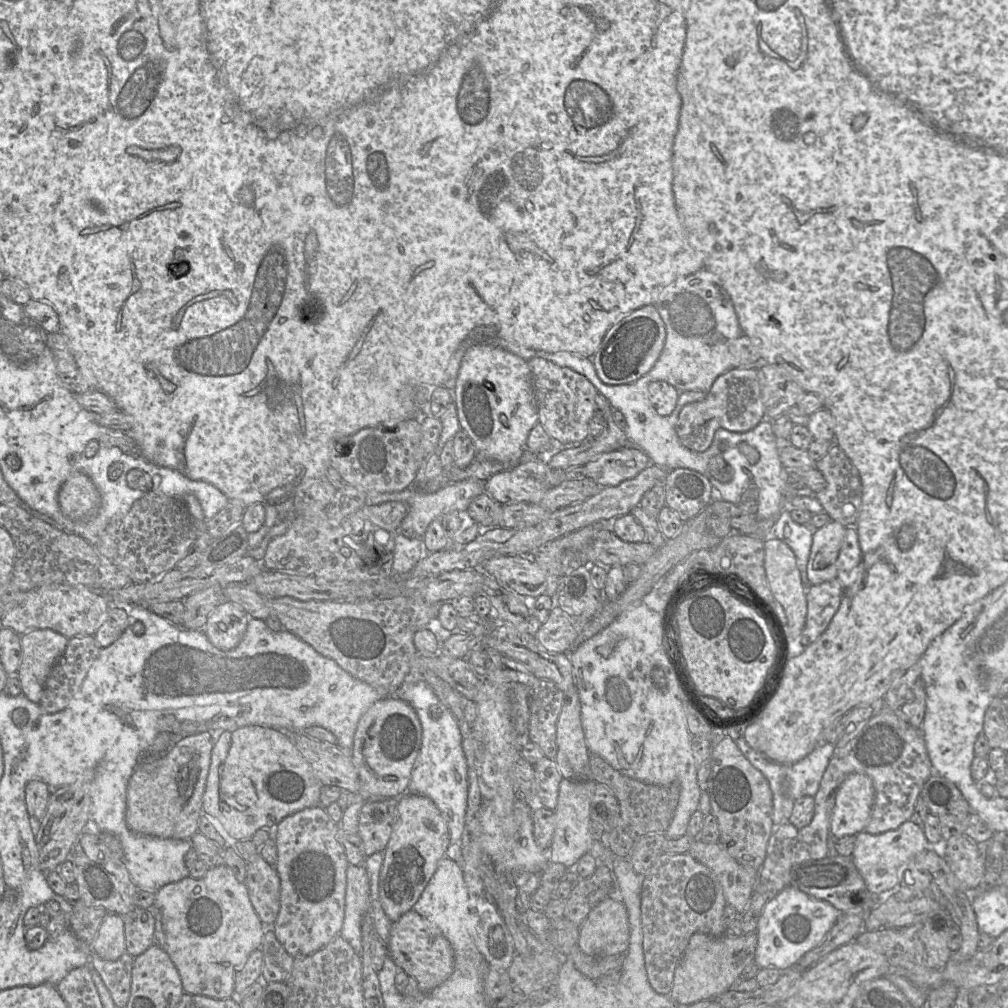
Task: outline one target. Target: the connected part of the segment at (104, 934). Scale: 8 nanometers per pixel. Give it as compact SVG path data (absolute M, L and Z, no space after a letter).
M108 914L104 918L92 942L92 951L109 961L119 959L126 952L123 916Z

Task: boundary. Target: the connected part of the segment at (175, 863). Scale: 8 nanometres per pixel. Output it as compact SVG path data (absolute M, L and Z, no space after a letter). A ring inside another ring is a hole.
M127 829L128 834L121 835L123 860L129 875L138 890L157 892L163 886L189 877L190 869L185 864L185 855L191 850L189 840L156 838L136 834Z

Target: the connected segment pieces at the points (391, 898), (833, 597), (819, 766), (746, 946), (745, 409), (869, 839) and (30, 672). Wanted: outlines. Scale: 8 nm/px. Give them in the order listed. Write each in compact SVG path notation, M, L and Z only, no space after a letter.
M406 792L398 798L396 819L380 872L379 896L382 908L391 923L413 910L439 861L445 857L449 845L449 831L445 819L426 796Z
M834 578L807 591L807 615L801 635L804 647L814 643L827 629L838 611L845 588Z
M740 736L734 741L743 755L756 769L763 773L769 782L769 786L773 793L772 820L775 827L787 821L782 812L782 799L784 796L790 796L793 800L796 800L802 796L814 797L816 795L821 778L828 766L835 747L835 745L831 743L818 745L811 753L796 763L780 764L769 760L761 753L755 751L747 744L743 736Z
M756 931L742 934L737 938L729 938L725 934L692 934L675 968L670 997L680 1005L690 1005L709 998L718 1000L721 994L729 990L743 969L754 960L756 947Z
M734 367L715 380L702 401L689 403L682 408L675 431L683 446L695 452L704 452L711 445L719 428L731 432L747 432L764 418L765 408L757 367Z
M907 820L898 828L880 834L860 832L856 834L854 850L851 859L862 876L867 889L876 898L883 898L900 885L898 881L898 868L916 854L932 849L928 842L923 826Z
M36 629L21 636L22 658L17 671L21 694L40 703L45 681L67 647L68 639L50 629Z

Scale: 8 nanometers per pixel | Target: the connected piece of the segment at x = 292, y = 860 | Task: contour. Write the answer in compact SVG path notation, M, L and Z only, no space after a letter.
M315 806L289 815L274 830L280 910L272 927L277 940L294 959L322 949L342 929L349 862L337 839L339 829L326 808Z

